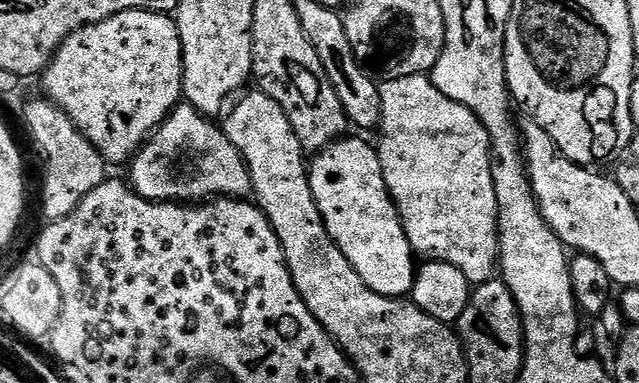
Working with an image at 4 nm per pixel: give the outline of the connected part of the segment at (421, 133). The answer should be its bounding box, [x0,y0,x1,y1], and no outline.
[378,74,500,285]

